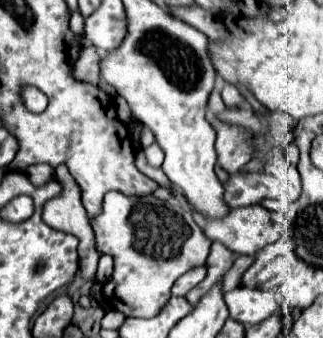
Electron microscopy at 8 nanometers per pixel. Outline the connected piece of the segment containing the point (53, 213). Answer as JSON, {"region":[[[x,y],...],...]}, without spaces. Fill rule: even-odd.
{"region":[[[59,164],[55,170],[55,178],[63,186],[63,194],[49,200],[43,208],[43,220],[61,232],[75,234],[79,238],[79,258],[81,258],[81,276],[95,278],[95,268],[99,260],[99,252],[95,250],[93,230],[85,216],[85,208],[81,204],[79,186],[71,178],[65,164]]]}

